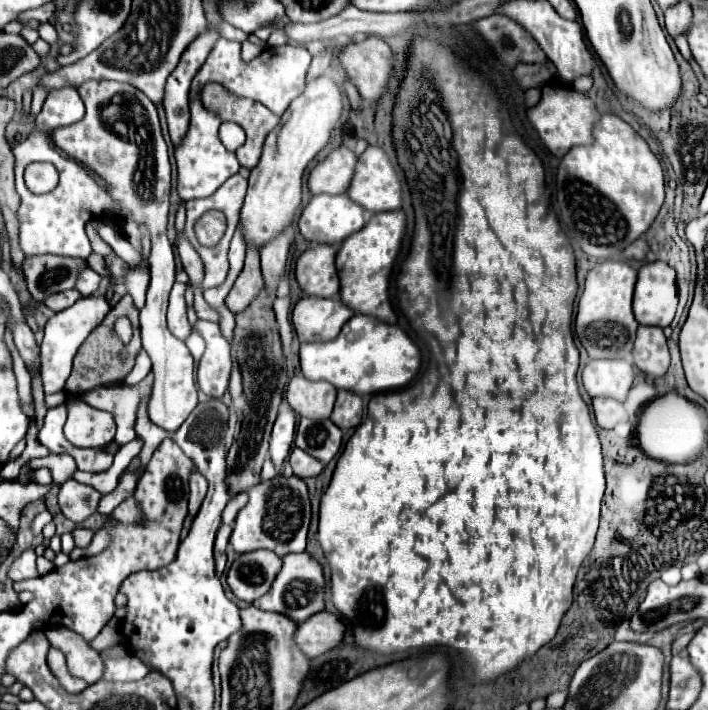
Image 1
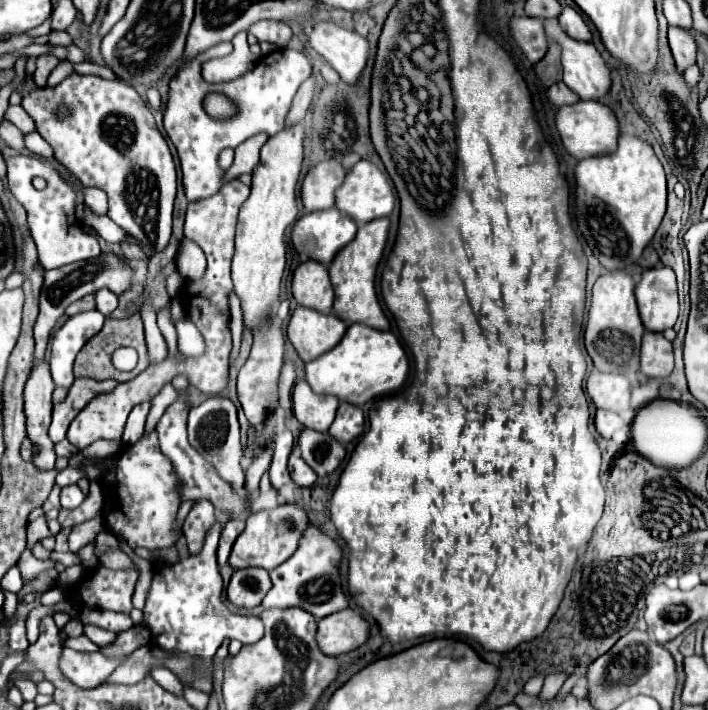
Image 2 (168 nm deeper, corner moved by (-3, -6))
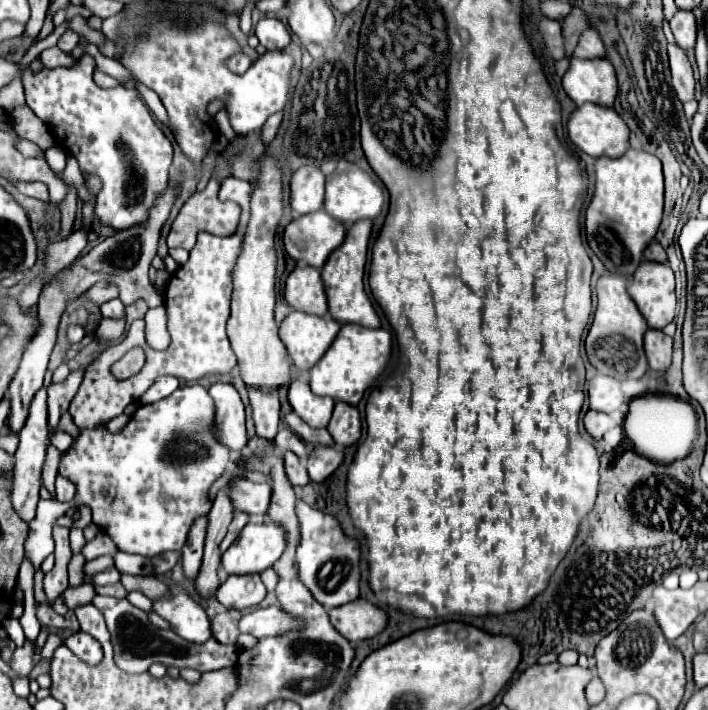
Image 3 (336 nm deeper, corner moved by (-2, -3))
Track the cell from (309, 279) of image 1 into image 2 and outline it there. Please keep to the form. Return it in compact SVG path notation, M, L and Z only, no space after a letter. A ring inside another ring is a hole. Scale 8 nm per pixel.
M312 259L300 263L292 275L292 295L298 305L330 313L334 303L334 291L328 269Z

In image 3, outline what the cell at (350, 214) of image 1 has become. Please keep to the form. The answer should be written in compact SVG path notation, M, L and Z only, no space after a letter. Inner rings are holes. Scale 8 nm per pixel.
M325 210L295 218L283 234L285 252L295 262L321 268L327 256L343 242L345 226Z

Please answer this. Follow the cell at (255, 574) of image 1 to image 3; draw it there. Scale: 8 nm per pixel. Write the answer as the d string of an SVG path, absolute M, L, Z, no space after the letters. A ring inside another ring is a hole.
M247 574L247 576L229 576L217 590L217 600L235 610L245 610L251 606L257 606L265 598L265 586L259 578L259 574Z

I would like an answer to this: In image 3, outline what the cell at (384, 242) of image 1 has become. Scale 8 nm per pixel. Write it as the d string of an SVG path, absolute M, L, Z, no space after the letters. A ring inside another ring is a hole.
M371 220L355 222L347 230L343 244L329 254L329 258L321 270L323 288L327 294L327 302L329 302L329 314L335 320L339 320L339 324L353 322L353 324L361 324L365 328L379 328L379 316L375 314L373 304L371 304L369 296L365 294L365 286L363 286L369 234L371 234Z

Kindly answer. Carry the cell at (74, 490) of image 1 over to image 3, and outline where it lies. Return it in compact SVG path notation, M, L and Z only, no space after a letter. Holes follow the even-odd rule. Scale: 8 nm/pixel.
M57 476L55 486L57 486L57 500L59 500L59 502L69 502L69 500L73 500L73 496L75 496L75 486L73 486L67 478Z

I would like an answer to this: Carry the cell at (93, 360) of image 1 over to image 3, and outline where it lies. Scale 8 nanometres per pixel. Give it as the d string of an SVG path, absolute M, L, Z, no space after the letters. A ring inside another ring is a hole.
M133 348L119 362L115 362L115 366L111 368L111 372L113 372L113 376L117 380L125 380L125 378L135 376L143 368L143 364L145 364L143 350L141 348Z

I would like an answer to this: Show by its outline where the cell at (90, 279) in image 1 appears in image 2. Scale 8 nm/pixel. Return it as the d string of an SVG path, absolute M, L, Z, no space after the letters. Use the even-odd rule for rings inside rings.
M98 289L98 291L94 293L94 297L96 297L96 309L98 309L100 313L104 313L106 317L118 307L118 297L116 297L116 293L112 293L110 289Z

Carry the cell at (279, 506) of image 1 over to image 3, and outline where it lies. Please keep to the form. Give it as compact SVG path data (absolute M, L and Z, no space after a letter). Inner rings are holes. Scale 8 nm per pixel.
M247 524L239 540L223 554L223 570L231 574L261 574L271 568L285 550L285 534L273 524Z

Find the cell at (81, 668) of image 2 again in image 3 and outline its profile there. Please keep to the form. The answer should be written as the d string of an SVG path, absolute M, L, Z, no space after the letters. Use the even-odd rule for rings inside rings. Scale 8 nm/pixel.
M81 630L75 632L73 636L69 636L69 638L65 640L65 646L67 646L75 656L79 656L83 662L87 662L87 664L91 664L91 666L99 664L101 658L103 658L101 644L99 644L91 634L81 632Z

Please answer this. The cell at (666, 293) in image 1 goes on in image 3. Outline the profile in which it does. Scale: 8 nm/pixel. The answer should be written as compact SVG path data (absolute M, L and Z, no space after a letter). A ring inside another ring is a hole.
M641 262L627 288L649 328L663 328L675 318L673 270L661 262Z

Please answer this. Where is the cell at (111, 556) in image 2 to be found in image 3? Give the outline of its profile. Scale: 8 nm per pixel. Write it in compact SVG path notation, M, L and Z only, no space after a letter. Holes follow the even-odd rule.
M123 574L121 576L121 584L127 588L127 592L139 590L147 598L151 598L153 602L169 594L169 588L161 580L157 580L155 576L147 576L145 578L145 576L129 576L129 574Z

